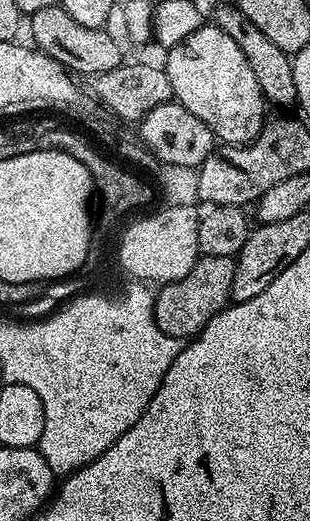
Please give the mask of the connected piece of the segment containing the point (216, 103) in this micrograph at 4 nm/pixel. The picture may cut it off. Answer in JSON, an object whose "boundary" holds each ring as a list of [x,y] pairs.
{"boundary":[[[205,23],[204,27],[194,30],[190,38],[167,49],[166,56],[168,61],[163,61],[162,67],[170,78],[175,103],[190,110],[194,118],[202,118],[202,122],[210,126],[213,137],[221,145],[239,146],[258,138],[258,134],[266,123],[266,115],[264,116],[266,101],[260,92],[258,78],[254,78],[254,70],[250,70],[250,62],[246,62],[246,54],[242,54],[238,42],[234,42],[230,34],[223,32],[215,23]]]}

